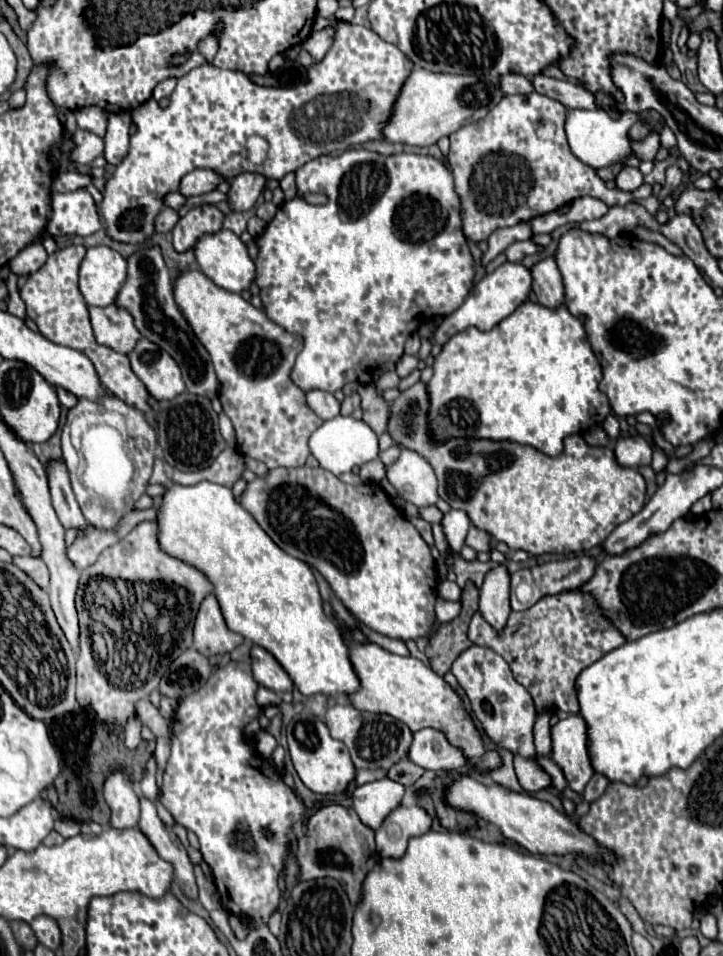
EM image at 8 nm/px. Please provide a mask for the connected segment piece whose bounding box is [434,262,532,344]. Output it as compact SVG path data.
M504 262L472 288L464 304L454 314L444 318L444 322L434 334L434 342L446 344L454 334L466 330L468 326L476 326L478 330L494 328L498 322L508 318L520 304L524 304L530 298L530 292L532 292L532 270L520 262Z

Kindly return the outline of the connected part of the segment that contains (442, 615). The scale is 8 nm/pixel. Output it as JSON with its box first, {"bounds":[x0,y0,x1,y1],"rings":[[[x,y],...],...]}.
{"bounds":[436,600,462,624],"rings":[[[446,600],[446,602],[436,602],[436,618],[440,624],[448,624],[454,618],[458,618],[462,610],[462,602],[460,600]]]}

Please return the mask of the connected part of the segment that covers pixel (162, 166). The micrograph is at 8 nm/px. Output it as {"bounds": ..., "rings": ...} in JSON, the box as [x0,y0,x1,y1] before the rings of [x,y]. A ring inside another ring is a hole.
{"bounds":[98,17,412,244],"rings":[[[316,17],[317,27],[334,27],[334,44],[326,52],[324,60],[308,68],[308,82],[292,88],[264,88],[256,86],[246,74],[234,70],[222,70],[216,66],[200,66],[182,76],[170,96],[168,108],[160,108],[154,98],[138,106],[132,112],[134,134],[130,136],[130,150],[124,160],[116,166],[114,174],[106,178],[102,190],[102,202],[98,214],[104,222],[106,234],[114,242],[122,244],[144,244],[152,242],[156,216],[164,208],[164,196],[178,190],[180,180],[196,168],[220,170],[224,180],[232,180],[240,172],[260,172],[266,178],[282,180],[288,172],[296,172],[306,162],[330,154],[334,150],[346,150],[348,146],[362,144],[366,140],[380,140],[382,126],[388,122],[392,104],[400,92],[400,86],[412,70],[412,60],[402,54],[394,44],[382,40],[374,30],[342,20],[328,20]],[[262,136],[268,142],[268,158],[262,164],[252,164],[244,156],[246,138]]]}

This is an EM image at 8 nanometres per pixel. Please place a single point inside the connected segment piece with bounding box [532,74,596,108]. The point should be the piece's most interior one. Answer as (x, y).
(570, 94)

